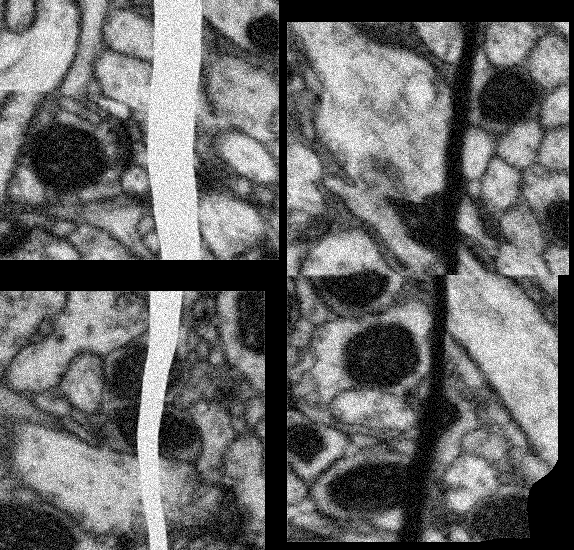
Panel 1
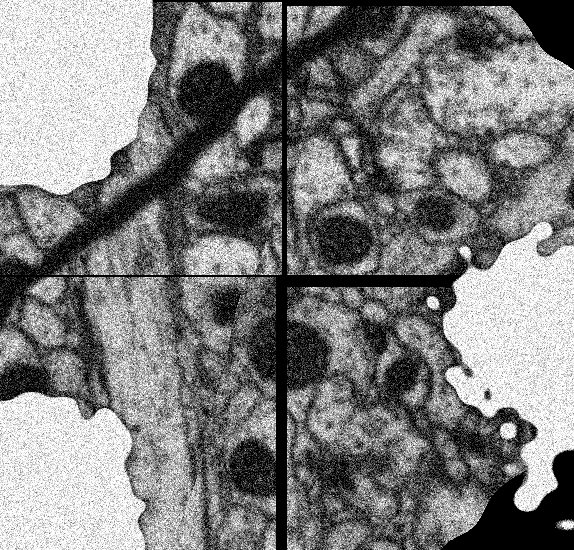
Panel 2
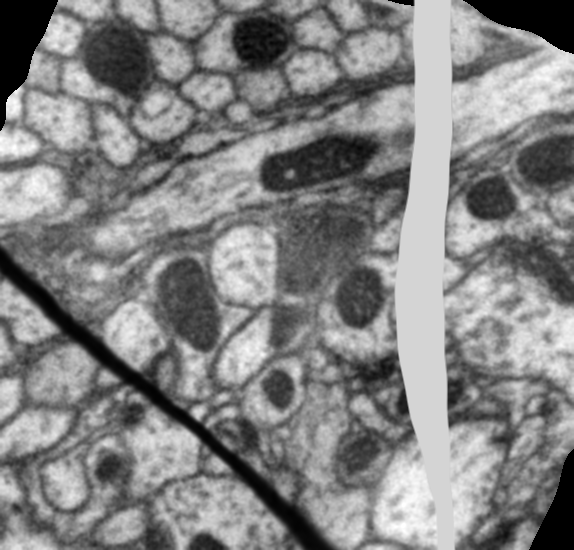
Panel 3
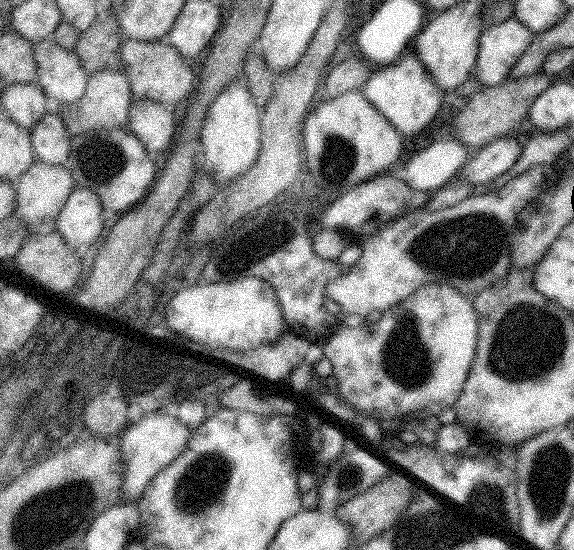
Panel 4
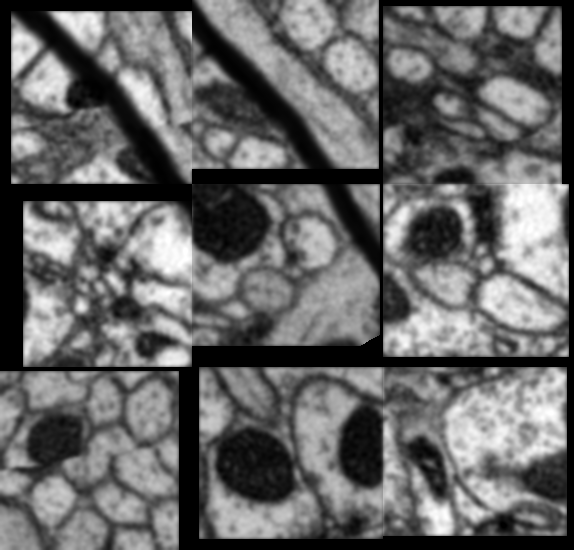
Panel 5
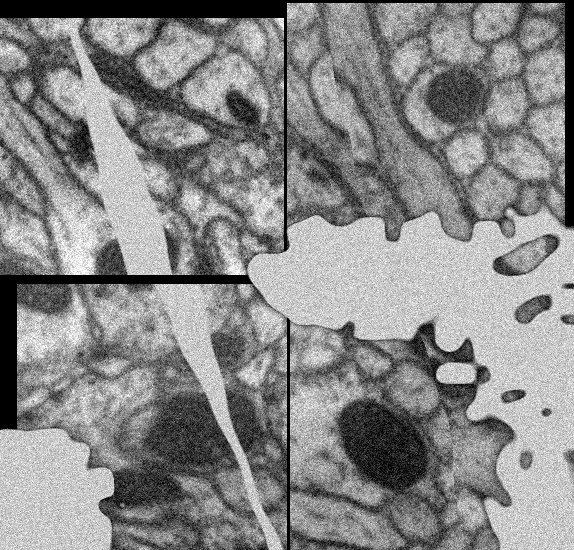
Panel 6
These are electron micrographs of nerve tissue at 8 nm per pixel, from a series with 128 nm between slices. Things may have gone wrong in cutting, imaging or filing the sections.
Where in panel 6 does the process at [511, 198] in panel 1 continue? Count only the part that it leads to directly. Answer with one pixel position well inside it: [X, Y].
[465, 153]

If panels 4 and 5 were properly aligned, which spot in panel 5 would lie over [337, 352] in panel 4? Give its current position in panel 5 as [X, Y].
[73, 289]

